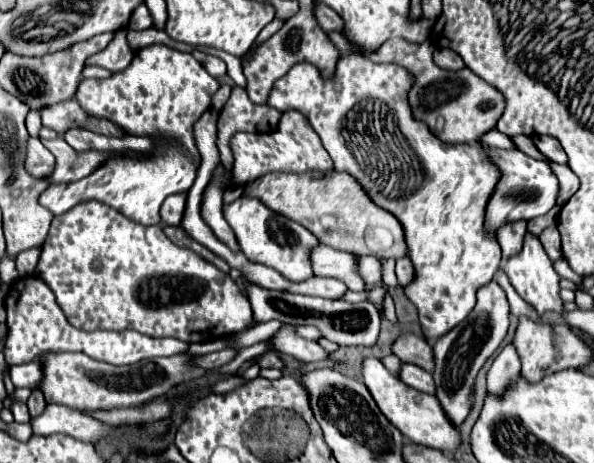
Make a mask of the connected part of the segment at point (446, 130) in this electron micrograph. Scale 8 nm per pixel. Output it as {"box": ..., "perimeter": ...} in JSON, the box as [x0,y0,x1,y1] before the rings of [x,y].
{"box":[369,39,503,143],"perimeter":[[[389,39],[375,53],[369,55],[375,63],[395,63],[405,67],[413,75],[413,87],[409,89],[409,107],[413,117],[429,127],[443,143],[475,143],[483,133],[491,131],[503,113],[503,95],[481,81],[467,67],[461,71],[439,69],[431,59],[431,43],[409,43],[405,39]]]}

